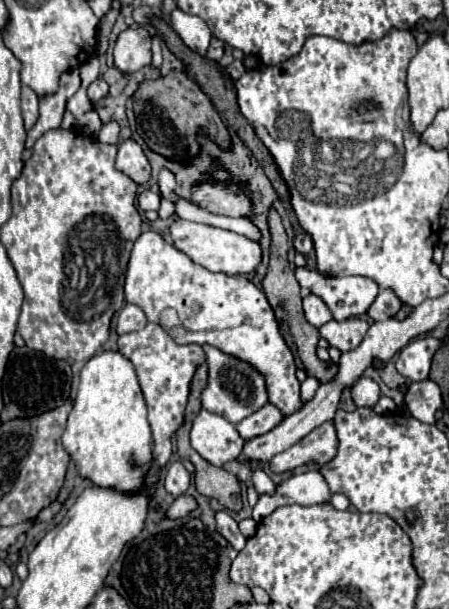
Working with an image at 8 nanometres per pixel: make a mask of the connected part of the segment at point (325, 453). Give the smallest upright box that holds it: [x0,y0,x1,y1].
[271,421,337,473]

